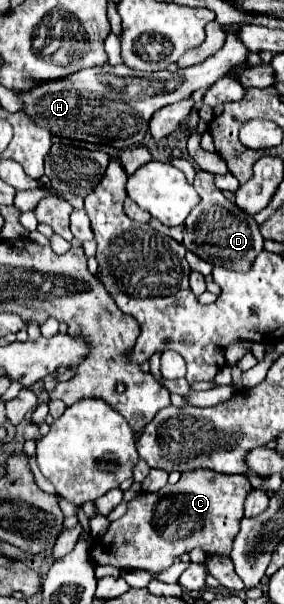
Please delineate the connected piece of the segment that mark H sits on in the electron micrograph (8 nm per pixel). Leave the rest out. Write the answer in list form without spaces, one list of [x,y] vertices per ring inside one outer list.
[[[222,25],[222,29],[226,33],[226,41],[218,53],[194,67],[178,69],[176,73],[140,73],[136,69],[128,69],[128,65],[102,65],[82,69],[80,73],[60,81],[38,85],[32,91],[18,91],[18,95],[24,99],[26,115],[36,119],[36,123],[48,129],[52,135],[110,145],[124,151],[142,143],[144,135],[148,133],[148,121],[158,109],[190,97],[196,89],[216,83],[230,69],[246,63],[248,49],[244,49],[240,37],[236,37],[240,25]]]

